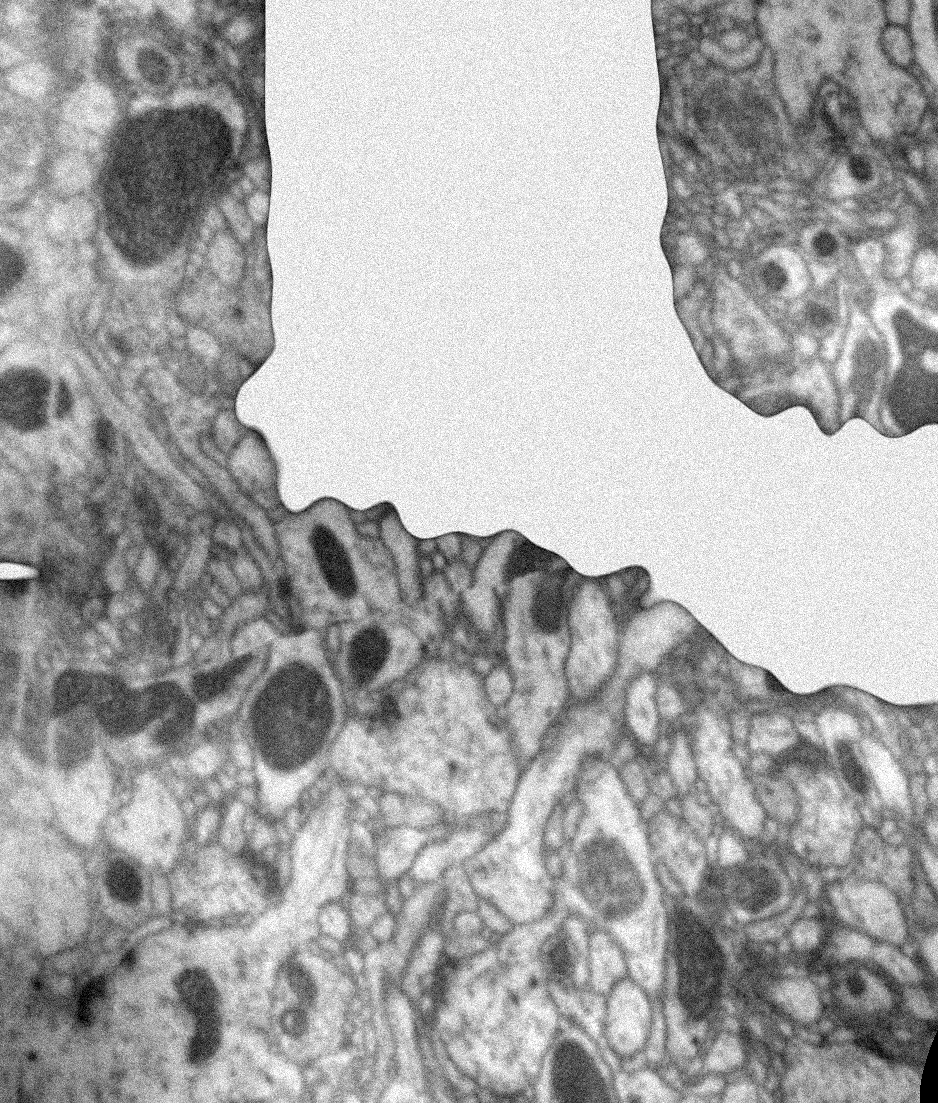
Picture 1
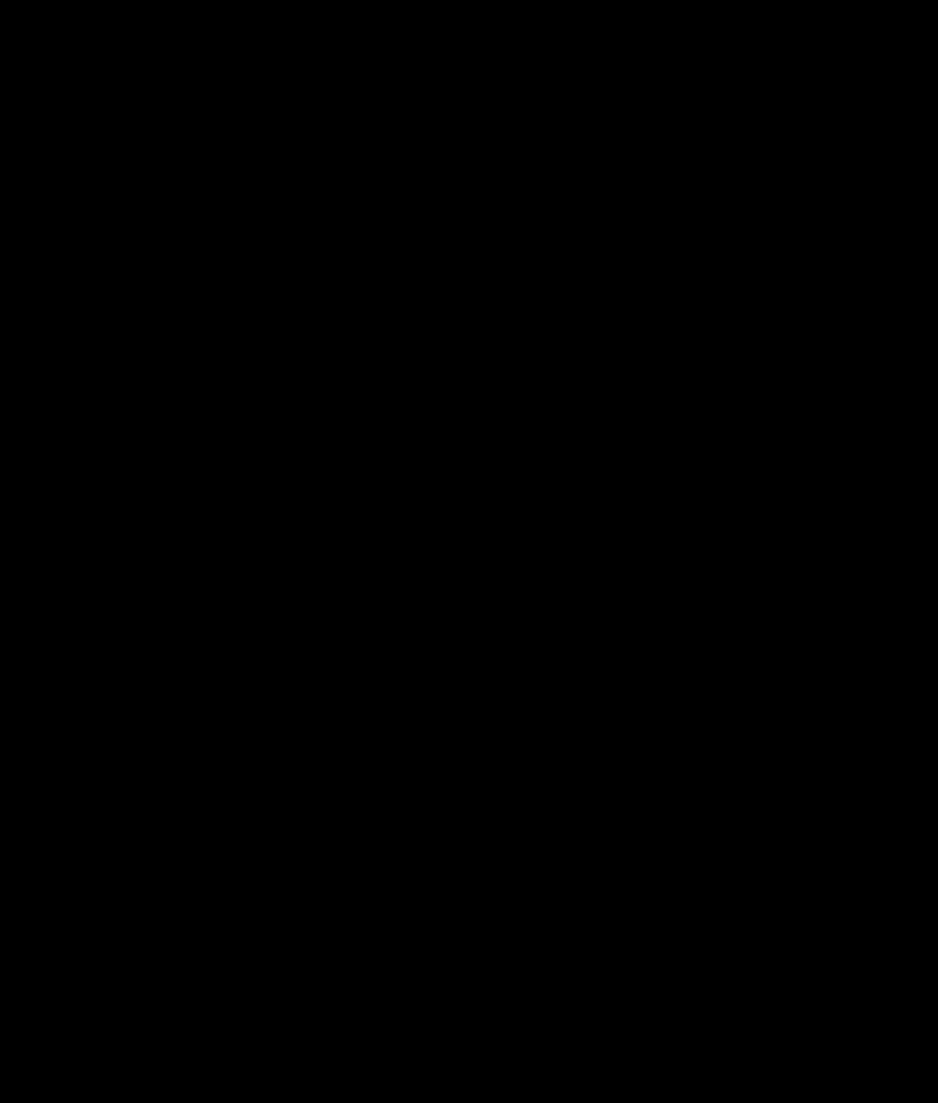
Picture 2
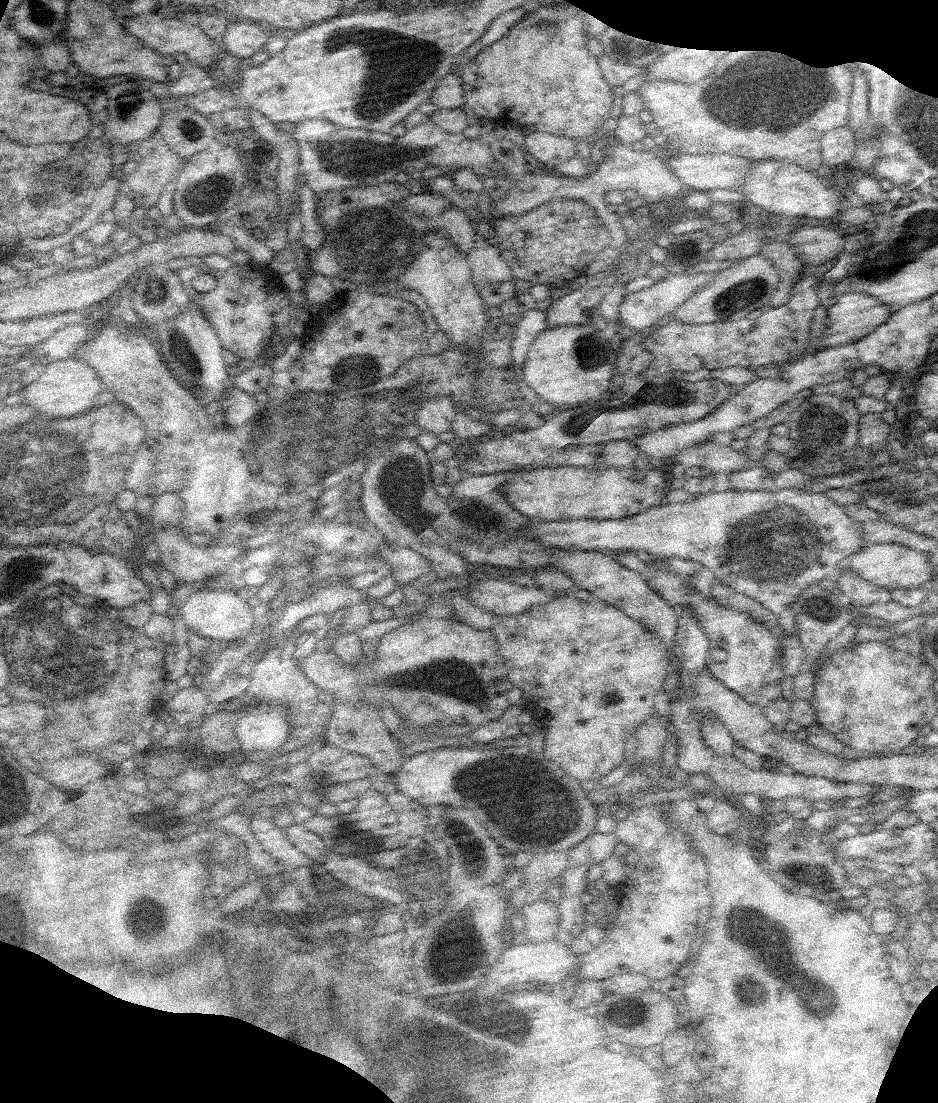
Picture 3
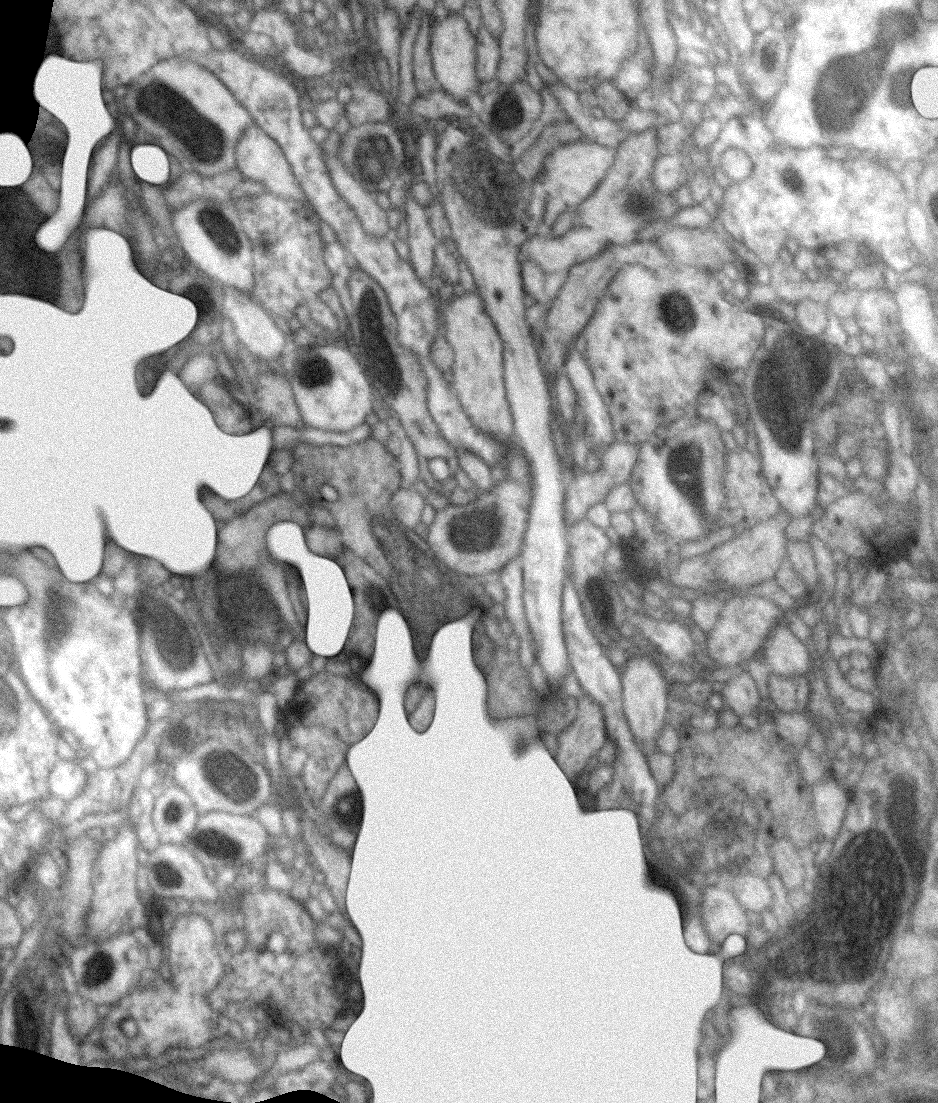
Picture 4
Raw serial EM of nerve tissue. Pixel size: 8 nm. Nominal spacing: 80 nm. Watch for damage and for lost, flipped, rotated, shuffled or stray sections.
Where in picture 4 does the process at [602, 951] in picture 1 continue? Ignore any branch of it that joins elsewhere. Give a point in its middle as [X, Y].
[486, 55]

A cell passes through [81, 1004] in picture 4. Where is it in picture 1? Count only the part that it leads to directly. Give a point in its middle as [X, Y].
[898, 4]

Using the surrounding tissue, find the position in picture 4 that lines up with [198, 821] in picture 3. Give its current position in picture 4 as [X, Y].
[878, 688]

